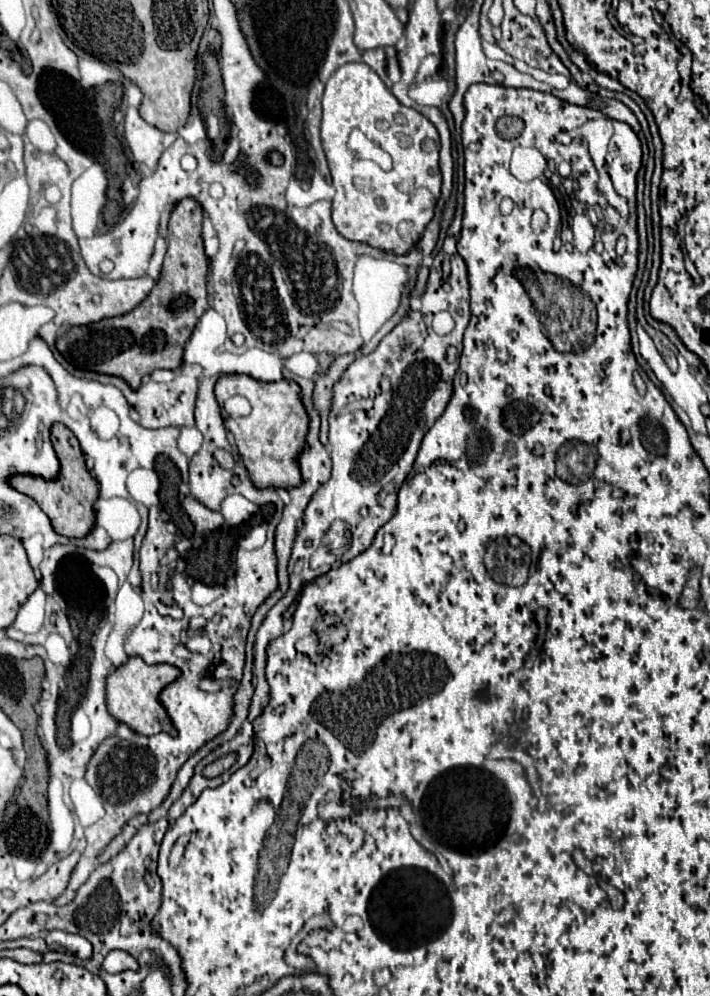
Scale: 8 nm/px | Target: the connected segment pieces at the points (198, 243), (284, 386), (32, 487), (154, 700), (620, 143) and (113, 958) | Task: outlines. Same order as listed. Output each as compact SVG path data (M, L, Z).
M183 198L175 206L175 210L169 218L167 256L165 256L165 262L163 262L161 276L159 276L155 288L151 290L151 294L147 296L147 300L143 304L139 304L135 310L131 310L129 314L105 318L105 320L101 320L97 324L89 324L89 326L73 326L71 332L69 332L69 338L57 340L59 352L69 362L73 362L77 368L87 368L87 370L95 370L95 372L103 372L103 374L115 374L115 376L125 378L133 390L139 388L141 378L145 374L151 374L157 368L177 370L183 364L185 344L189 342L201 314L205 314L205 310L209 310L209 302L207 302L209 262L207 262L207 256L205 256L205 248L203 248L201 224L203 224L201 204L195 198Z
M245 374L221 376L215 384L217 402L223 404L233 394L245 396L251 402L251 414L243 418L225 418L225 428L233 434L241 460L247 466L251 478L255 474L255 486L263 488L293 488L301 486L299 454L307 450L309 416L301 402L301 388L293 380L281 382L257 382Z
M55 424L51 430L51 442L53 442L53 448L55 448L59 462L61 462L59 478L53 482L47 482L43 478L35 478L35 476L13 476L11 484L19 492L31 496L41 506L41 510L49 516L55 532L59 532L67 538L85 538L95 528L93 504L99 498L97 480L93 478L93 474L85 466L85 458L83 458L79 440L75 438L75 434L69 428L65 428L63 424Z
M139 656L129 658L127 664L119 666L107 678L107 710L109 710L109 714L117 722L127 724L131 730L135 730L137 734L143 734L143 736L155 736L159 732L177 736L177 730L175 730L173 722L169 722L169 714L165 710L165 706L161 704L159 696L161 696L161 690L165 686L173 684L179 676L181 676L181 670L177 666L171 666L171 664L149 666Z
M617 122L617 132L611 138L609 152L605 156L607 172L613 180L615 191L628 199L632 211L636 212L636 179L641 168L641 142L633 128L625 122Z
M113 950L105 957L103 961L103 969L109 973L121 972L131 969L137 971L139 969L138 961L127 952L121 950Z

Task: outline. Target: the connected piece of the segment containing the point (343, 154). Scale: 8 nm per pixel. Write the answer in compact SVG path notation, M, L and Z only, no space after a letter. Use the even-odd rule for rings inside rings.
M353 62L341 66L325 86L321 140L335 188L333 224L337 232L393 254L415 250L441 196L437 128L421 112L403 106L367 64ZM355 126L379 140L393 158L393 170L385 172L377 164L355 164L357 156L347 148L349 132ZM421 188L431 194L419 194Z

